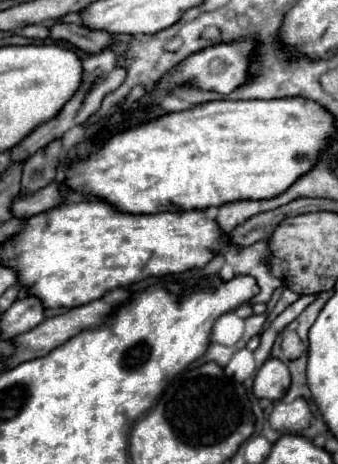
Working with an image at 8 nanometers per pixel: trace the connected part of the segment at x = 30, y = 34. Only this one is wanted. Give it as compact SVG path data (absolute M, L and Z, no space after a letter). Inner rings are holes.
M35 24L35 26L25 26L25 28L21 30L21 34L27 38L45 40L45 38L49 38L49 26L39 26L39 24Z

